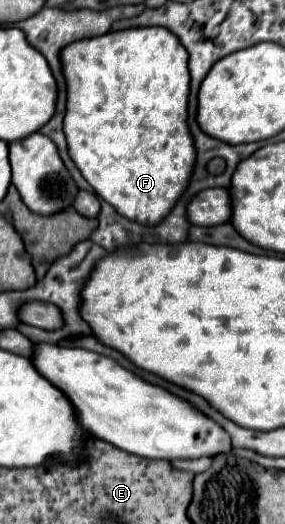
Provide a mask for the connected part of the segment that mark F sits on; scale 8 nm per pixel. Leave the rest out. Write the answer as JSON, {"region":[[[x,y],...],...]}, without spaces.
{"region":[[[129,28],[69,44],[61,52],[61,66],[67,84],[63,132],[71,160],[91,188],[119,214],[141,224],[157,224],[187,188],[195,164],[195,146],[187,128],[189,70],[185,48],[167,28]]]}

